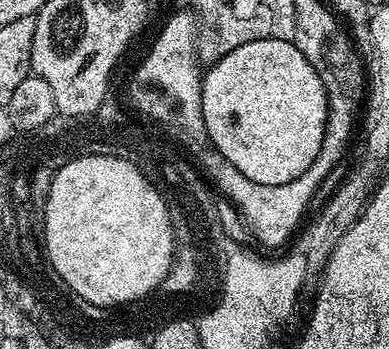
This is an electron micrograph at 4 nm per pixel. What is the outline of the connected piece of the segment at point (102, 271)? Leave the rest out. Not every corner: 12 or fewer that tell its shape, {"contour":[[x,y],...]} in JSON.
{"contour":[[127,160],[53,173],[52,266],[102,304],[166,272],[158,196]]}

